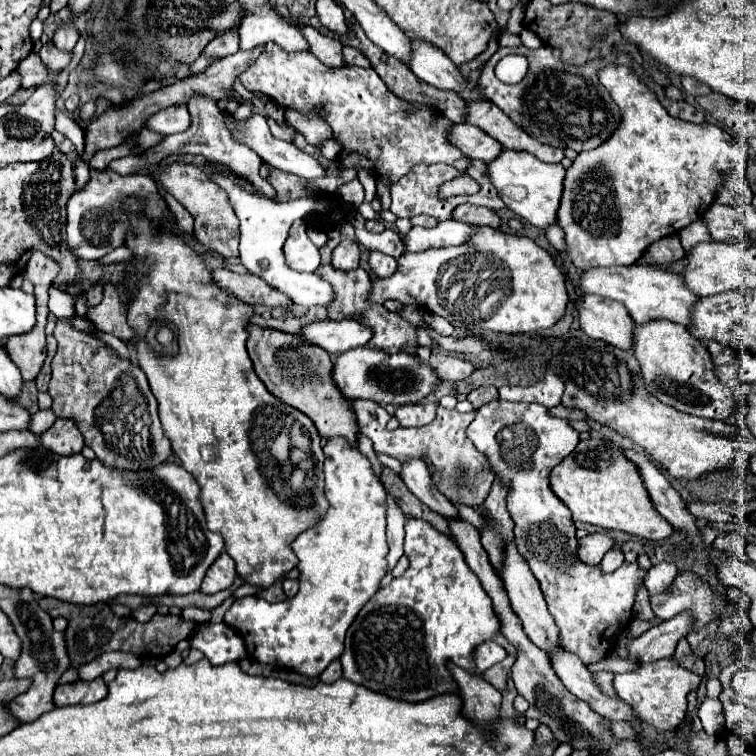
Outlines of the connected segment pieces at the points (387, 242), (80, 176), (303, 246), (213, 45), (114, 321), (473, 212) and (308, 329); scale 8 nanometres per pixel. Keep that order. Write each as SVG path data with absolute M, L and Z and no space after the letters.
M359 214L353 218L351 224L355 226L355 236L357 236L359 244L363 244L367 250L379 250L379 252L393 256L393 258L399 258L405 252L403 238L399 236L399 232L395 232L391 228L385 228L381 234L367 232L365 230L365 218L361 218Z
M75 160L75 182L77 182L77 190L89 180L89 162L87 160Z
M305 220L293 222L283 250L285 250L287 264L293 270L315 272L319 268L319 250L307 236L307 222Z
M231 30L231 32L219 34L217 38L213 38L207 44L207 48L203 48L203 56L211 58L211 60L219 60L223 56L235 54L237 50L239 50L239 34L237 34L237 30Z
M105 282L105 292L103 292L103 302L99 306L89 308L87 318L107 334L113 334L121 338L123 342L131 340L135 336L135 330L127 324L127 308L129 304L121 300L119 286L115 282Z
M473 204L457 206L453 212L453 220L461 220L473 226L491 226L491 228L499 228L501 224L501 218L497 216L497 212L483 206L473 206Z
M319 320L301 328L299 336L307 344L315 344L329 354L341 354L357 346L365 346L371 338L371 328L355 320Z

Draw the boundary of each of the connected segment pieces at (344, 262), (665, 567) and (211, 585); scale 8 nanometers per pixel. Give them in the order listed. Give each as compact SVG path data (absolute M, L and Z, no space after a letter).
M341 240L341 244L333 250L331 266L337 270L355 270L359 268L359 246L351 240Z
M661 560L661 562L653 564L645 574L645 586L647 586L649 594L663 592L673 582L675 574L677 574L677 568L673 568L673 562Z
M223 552L207 570L203 584L201 584L201 592L203 594L217 594L221 590L231 588L231 584L235 582L235 562L231 560L231 556L227 552Z

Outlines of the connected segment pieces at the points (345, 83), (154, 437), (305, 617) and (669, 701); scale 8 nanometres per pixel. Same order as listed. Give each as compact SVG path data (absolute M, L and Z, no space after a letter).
M267 42L263 46L261 56L255 60L251 68L247 68L239 76L239 80L249 92L263 92L265 96L269 96L283 108L297 108L301 112L319 110L327 118L327 124L333 128L333 136L343 146L339 154L339 164L337 164L339 168L353 166L355 170L371 170L377 178L387 176L389 182L393 184L417 164L443 162L443 164L455 166L459 172L465 172L469 166L469 158L463 156L459 148L447 144L445 140L445 130L447 130L449 120L439 114L439 126L437 126L435 114L425 108L413 116L405 116L403 112L405 100L395 98L373 68L359 68L359 66L331 68L331 66L321 64L311 52L287 52L279 48L279 44Z
M63 320L57 322L53 336L59 342L53 358L53 378L49 382L55 416L75 420L85 444L93 448L105 466L149 470L165 462L171 446L163 432L157 398L151 392L145 372L129 360L111 356L103 342L75 330Z
M335 436L335 438L329 438L327 444L323 446L323 452L325 452L325 498L329 502L329 510L325 514L325 518L319 522L317 530L305 530L291 546L299 558L299 564L297 568L301 570L301 576L299 576L299 592L295 598L291 600L285 600L285 602L267 602L263 598L255 598L255 596L245 596L245 598L237 598L233 602L233 606L225 612L225 624L231 624L231 628L235 628L235 632L239 632L243 636L243 642L245 642L245 648L247 648L247 654L253 656L257 662L261 664L269 664L269 666L277 666L277 668L287 668L287 670L295 670L299 674L305 674L305 676L319 676L331 660L339 658L341 652L343 652L343 642L345 642L345 632L347 628L351 626L351 622L355 620L355 616L359 614L359 610L365 606L365 602L377 592L379 588L379 582L381 578L385 576L385 570L387 570L387 562L385 562L385 556L387 556L387 540L385 540L385 526L387 526L387 494L385 494L385 488L381 484L381 480L375 476L373 472L373 466L369 462L369 458L365 454L359 452L357 446L351 446L347 442L347 438L341 438L341 436Z
M665 658L665 660L651 662L651 664L641 664L639 670L635 672L615 674L613 688L617 696L633 708L633 712L641 718L643 724L649 724L659 734L665 734L683 724L685 710L687 710L687 694L693 688L697 688L699 682L701 678L697 674L675 664L673 658Z

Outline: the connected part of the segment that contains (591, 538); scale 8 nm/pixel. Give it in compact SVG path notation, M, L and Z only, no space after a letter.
M589 534L585 538L579 538L579 560L585 564L599 564L603 554L613 546L615 542L607 534Z

